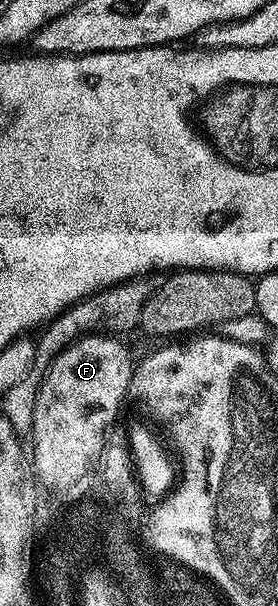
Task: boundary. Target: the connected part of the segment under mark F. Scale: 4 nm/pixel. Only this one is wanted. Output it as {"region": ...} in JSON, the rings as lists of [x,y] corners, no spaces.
{"region":[[[114,335],[82,337],[79,341],[73,341],[57,359],[51,361],[46,376],[38,386],[34,412],[32,468],[37,479],[45,479],[50,485],[65,484],[76,476],[85,478],[89,474],[90,464],[98,461],[106,435],[117,422],[114,420],[122,409],[122,400],[127,400],[136,364],[135,358],[130,358],[129,351],[118,341],[121,340]]]}

